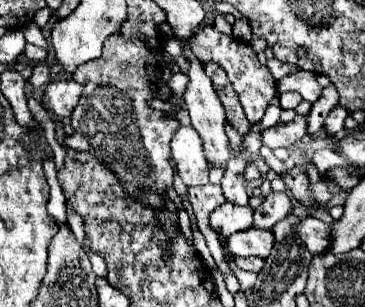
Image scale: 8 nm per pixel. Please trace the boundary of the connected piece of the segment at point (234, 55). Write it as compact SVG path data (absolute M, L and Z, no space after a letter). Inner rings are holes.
M200 26L194 36L190 38L190 50L192 54L202 62L216 62L218 66L222 66L230 78L230 82L234 84L234 90L244 106L244 112L248 116L248 120L254 124L258 120L262 120L266 108L270 106L274 94L276 94L276 80L270 74L270 70L266 66L262 66L254 54L254 50L250 48L250 44L242 44L232 36L226 36L222 32L218 32L214 26Z

